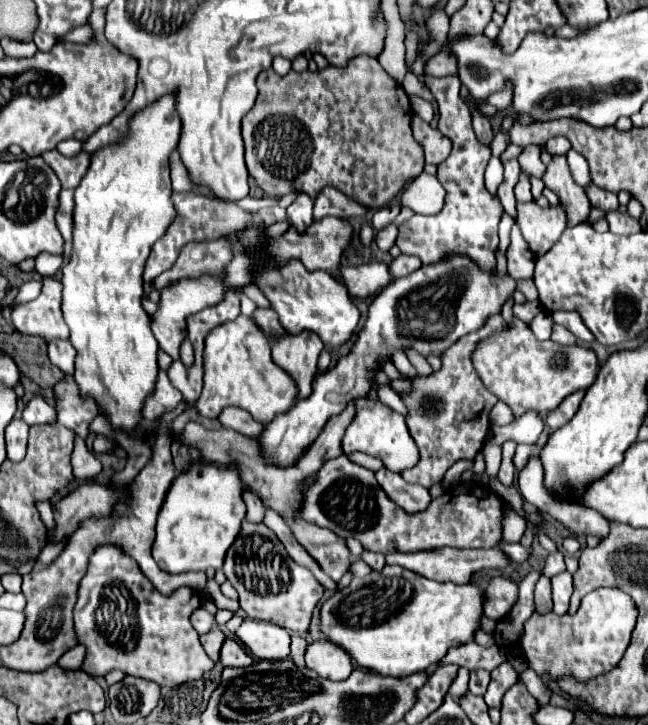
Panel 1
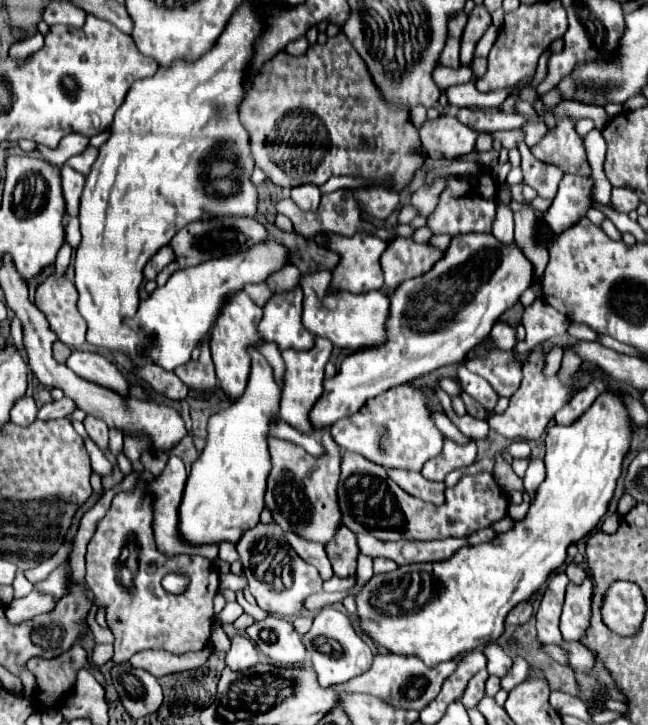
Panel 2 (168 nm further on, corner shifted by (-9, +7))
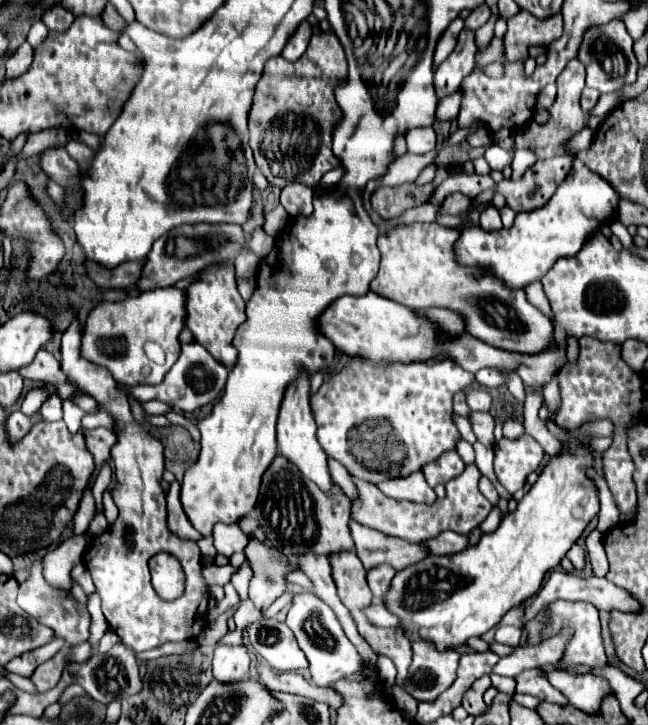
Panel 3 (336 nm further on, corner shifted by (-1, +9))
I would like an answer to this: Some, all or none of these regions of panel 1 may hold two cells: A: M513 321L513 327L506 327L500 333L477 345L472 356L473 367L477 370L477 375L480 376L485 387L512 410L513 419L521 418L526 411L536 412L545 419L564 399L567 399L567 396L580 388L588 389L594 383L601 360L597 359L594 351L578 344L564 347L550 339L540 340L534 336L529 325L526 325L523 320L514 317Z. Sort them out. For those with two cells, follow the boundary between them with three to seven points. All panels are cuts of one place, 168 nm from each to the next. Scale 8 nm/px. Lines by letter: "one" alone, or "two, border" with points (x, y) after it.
A: one

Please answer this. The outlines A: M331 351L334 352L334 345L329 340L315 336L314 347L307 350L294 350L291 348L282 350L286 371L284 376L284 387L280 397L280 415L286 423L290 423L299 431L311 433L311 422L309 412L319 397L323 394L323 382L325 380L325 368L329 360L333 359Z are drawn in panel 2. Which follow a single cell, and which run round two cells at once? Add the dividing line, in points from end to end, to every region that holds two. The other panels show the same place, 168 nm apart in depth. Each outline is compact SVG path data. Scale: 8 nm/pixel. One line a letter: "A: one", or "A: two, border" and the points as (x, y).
A: one

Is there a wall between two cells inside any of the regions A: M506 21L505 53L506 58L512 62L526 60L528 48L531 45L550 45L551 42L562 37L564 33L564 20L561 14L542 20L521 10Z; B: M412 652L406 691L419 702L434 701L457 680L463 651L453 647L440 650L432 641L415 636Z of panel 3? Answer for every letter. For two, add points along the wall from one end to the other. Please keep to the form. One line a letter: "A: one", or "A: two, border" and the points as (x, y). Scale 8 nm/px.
A: one
B: one

